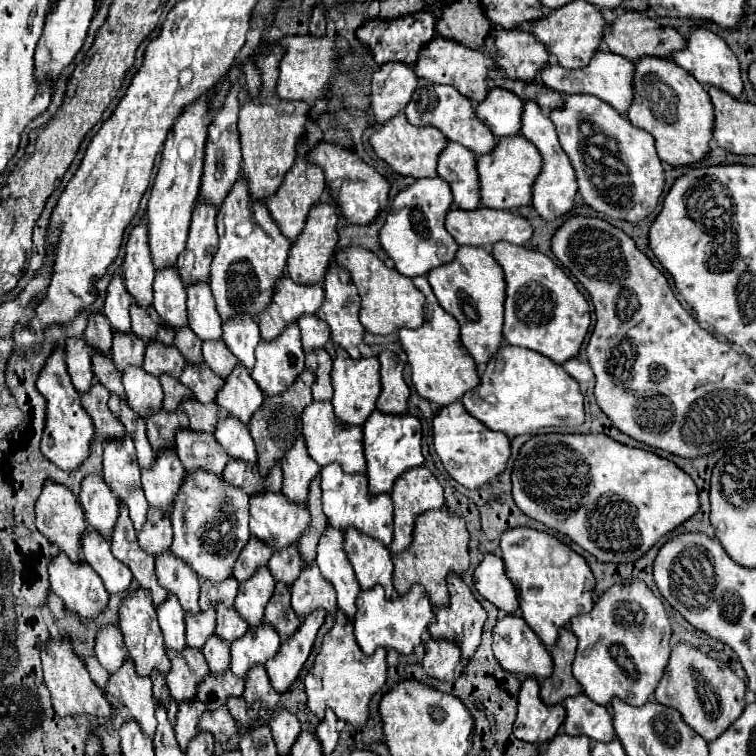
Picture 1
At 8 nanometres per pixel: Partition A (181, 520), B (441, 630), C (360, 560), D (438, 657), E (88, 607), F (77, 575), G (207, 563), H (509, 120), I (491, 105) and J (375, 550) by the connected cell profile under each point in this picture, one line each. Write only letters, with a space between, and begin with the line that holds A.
A G
B
C J
D
E F
H I

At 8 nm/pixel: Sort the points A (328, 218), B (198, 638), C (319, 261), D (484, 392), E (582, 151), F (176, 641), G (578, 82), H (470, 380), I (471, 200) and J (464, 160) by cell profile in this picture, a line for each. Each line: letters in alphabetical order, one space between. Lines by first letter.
A C
B
D
E
F
G
H
I J

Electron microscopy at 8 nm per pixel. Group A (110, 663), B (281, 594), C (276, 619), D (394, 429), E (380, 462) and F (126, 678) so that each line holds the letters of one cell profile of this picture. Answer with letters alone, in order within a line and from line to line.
A
B C
D E
F

